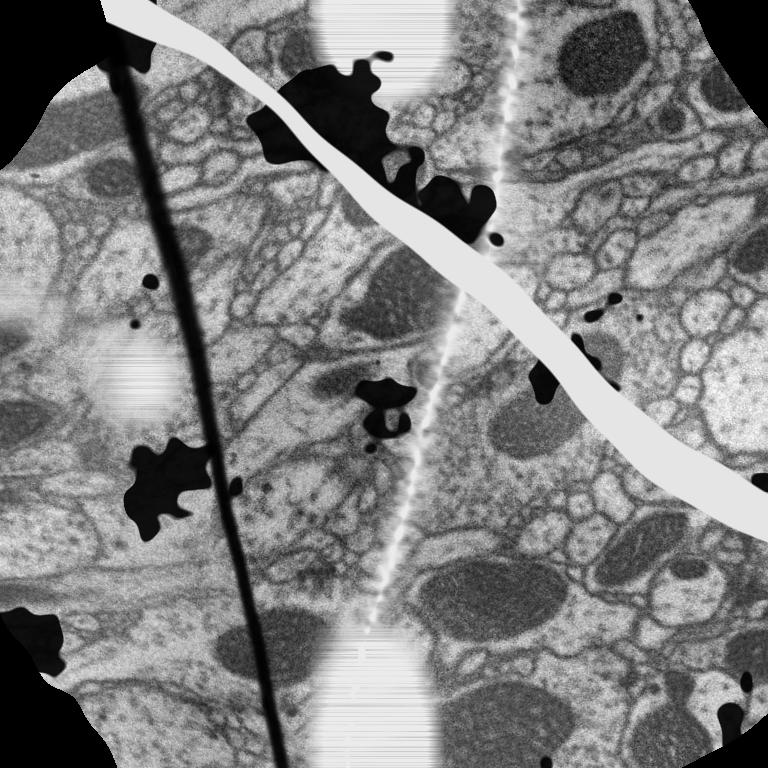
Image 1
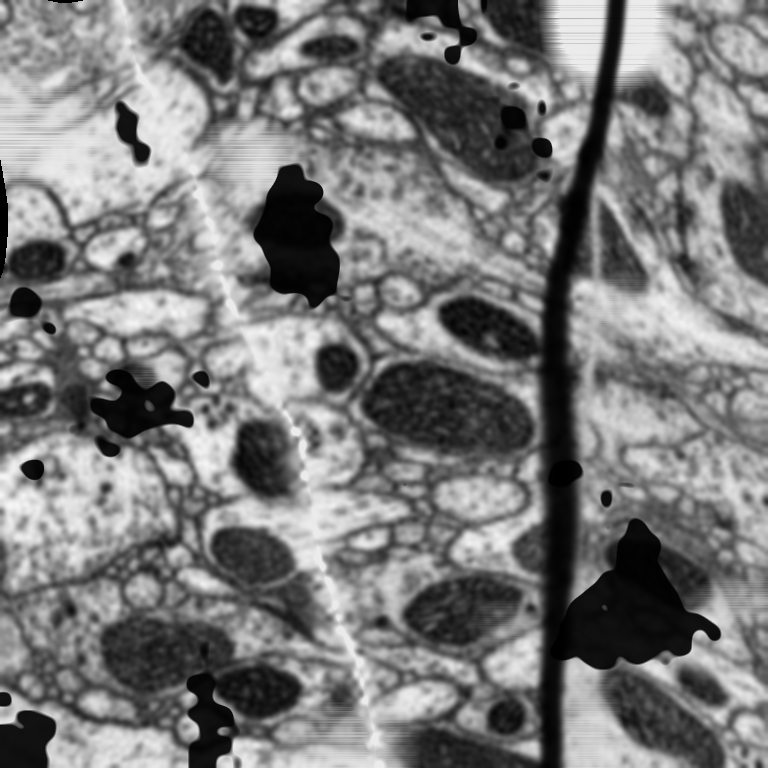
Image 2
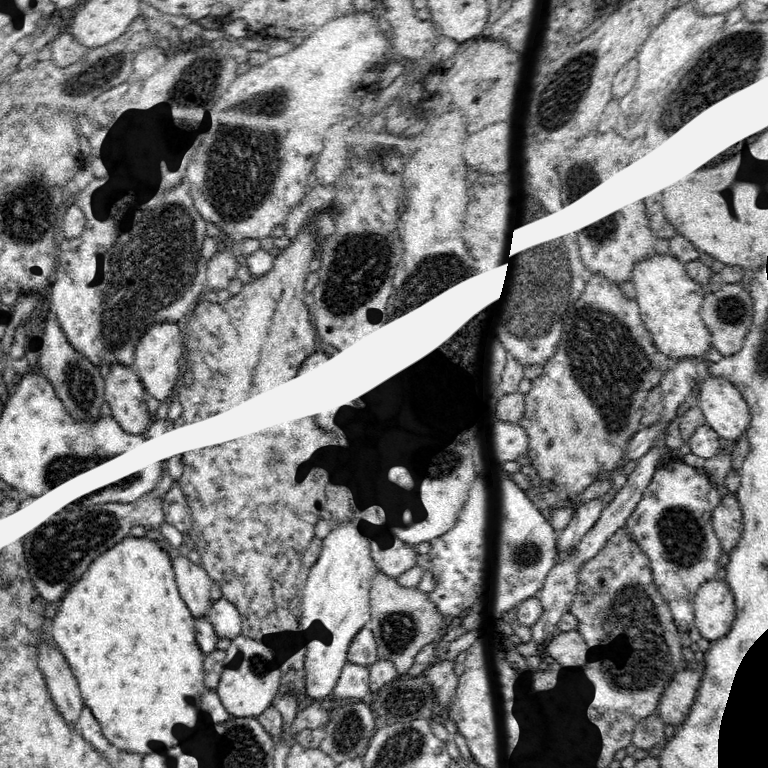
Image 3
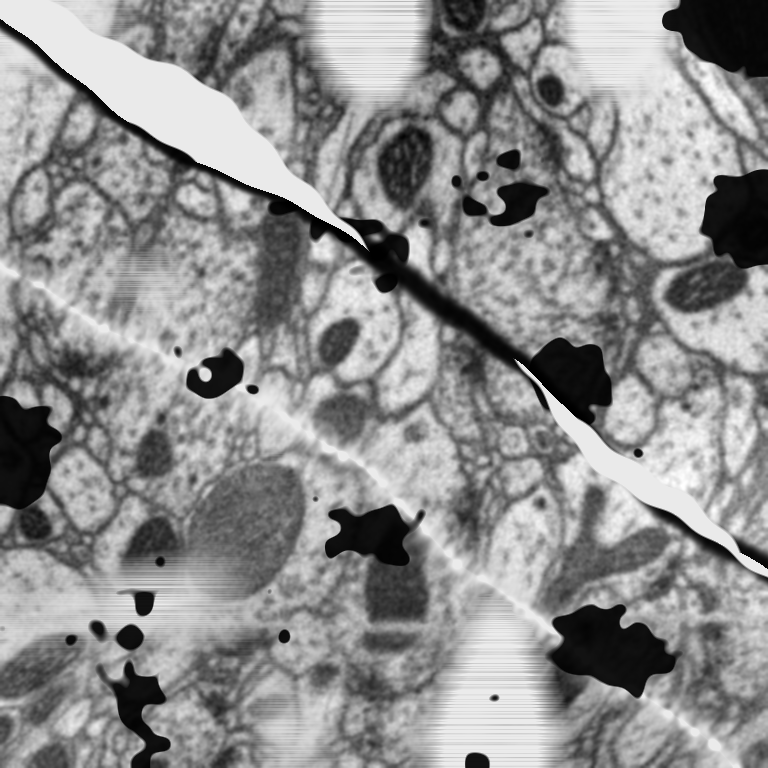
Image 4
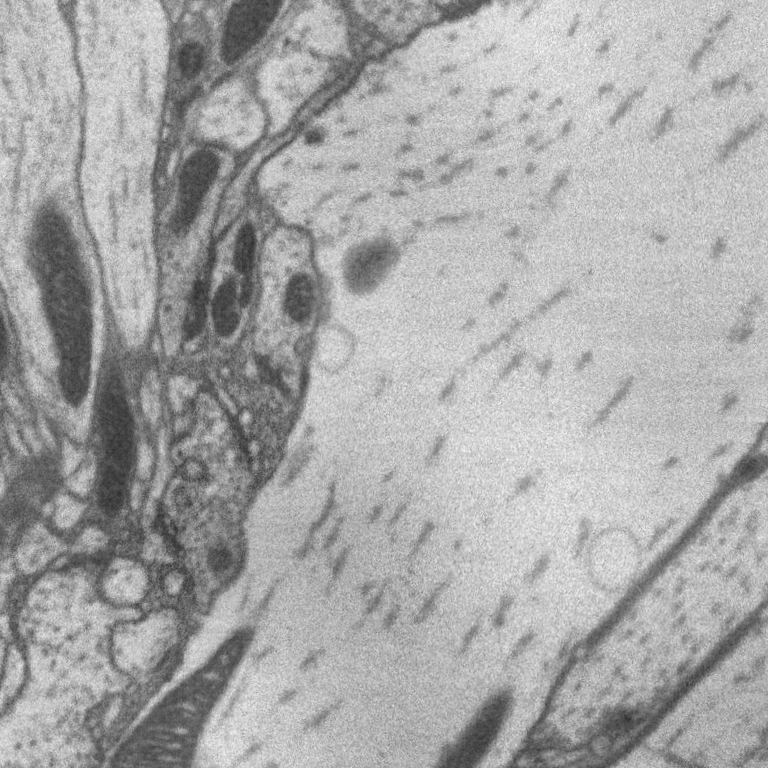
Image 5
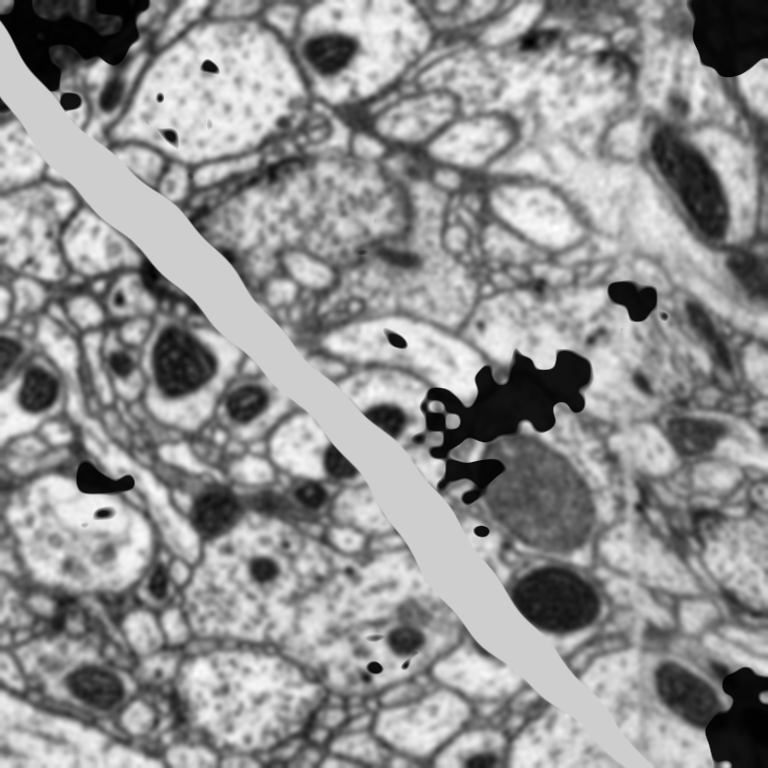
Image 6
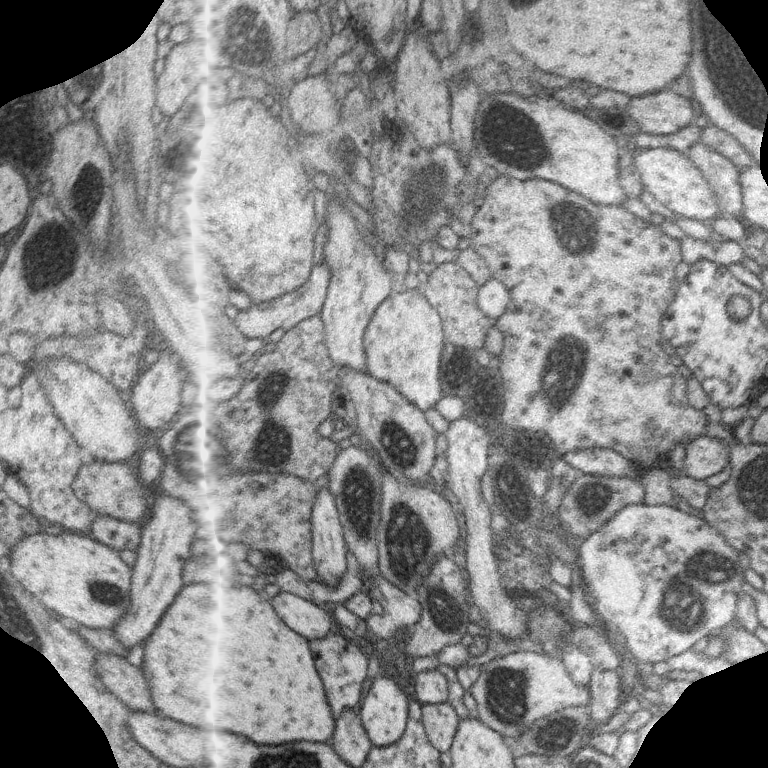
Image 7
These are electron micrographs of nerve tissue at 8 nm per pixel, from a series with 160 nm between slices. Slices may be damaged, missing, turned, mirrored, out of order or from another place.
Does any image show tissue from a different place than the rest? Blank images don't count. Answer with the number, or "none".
5

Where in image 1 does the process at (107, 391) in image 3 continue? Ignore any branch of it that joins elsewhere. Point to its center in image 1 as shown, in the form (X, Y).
(589, 536)

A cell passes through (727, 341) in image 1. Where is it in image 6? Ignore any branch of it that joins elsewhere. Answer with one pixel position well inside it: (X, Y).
(224, 88)

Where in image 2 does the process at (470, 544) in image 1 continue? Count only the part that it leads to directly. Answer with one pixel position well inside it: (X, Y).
(490, 198)

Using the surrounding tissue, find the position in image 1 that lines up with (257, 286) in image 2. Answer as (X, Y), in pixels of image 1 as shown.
(511, 364)

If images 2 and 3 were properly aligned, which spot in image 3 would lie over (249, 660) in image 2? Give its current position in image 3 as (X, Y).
(649, 565)

